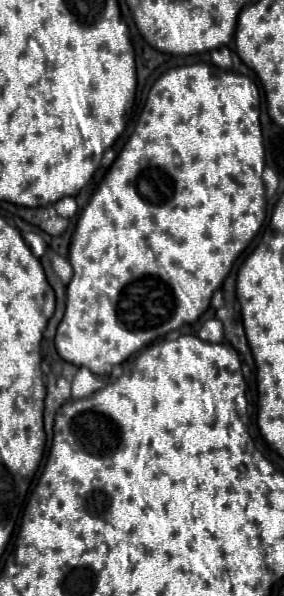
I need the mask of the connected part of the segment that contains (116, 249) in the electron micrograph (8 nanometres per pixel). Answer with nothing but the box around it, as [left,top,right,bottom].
[55,64,265,374]

